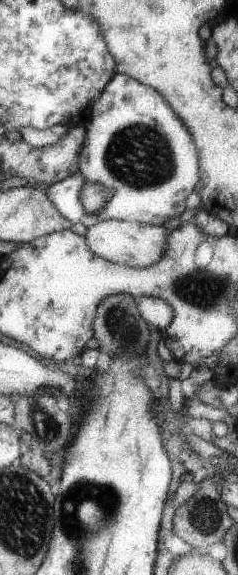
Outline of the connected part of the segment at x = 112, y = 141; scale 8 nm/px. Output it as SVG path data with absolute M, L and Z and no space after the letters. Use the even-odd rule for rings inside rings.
M120 73L113 75L113 79L106 84L106 87L103 88L103 91L99 94L98 100L95 100L92 105L90 119L83 130L81 145L80 171L74 176L69 176L67 179L57 182L47 189L47 195L51 198L51 201L53 201L59 208L59 211L73 223L81 223L81 225L84 225L86 228L103 220L127 220L135 223L159 225L163 219L179 216L185 210L187 197L191 197L191 193L195 193L195 184L199 181L199 152L191 137L190 129L187 129L186 126L183 125L183 122L178 118L174 110L172 110L170 105L162 98L162 94L151 86L143 85L142 82L138 82L135 78L127 77L127 75ZM87 182L100 183L112 191L112 196L108 200L106 207L99 213L86 214L83 207L81 207L79 190L81 190Z

